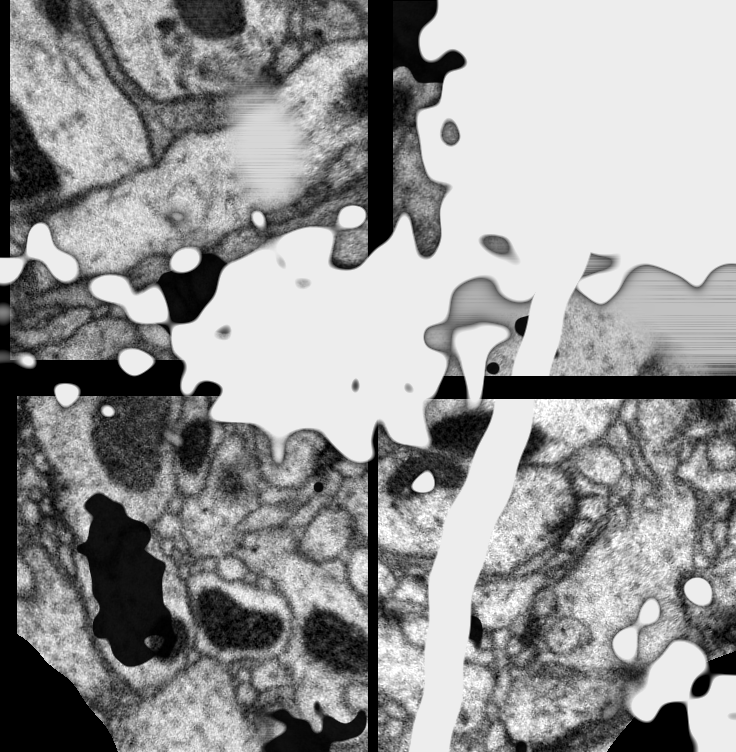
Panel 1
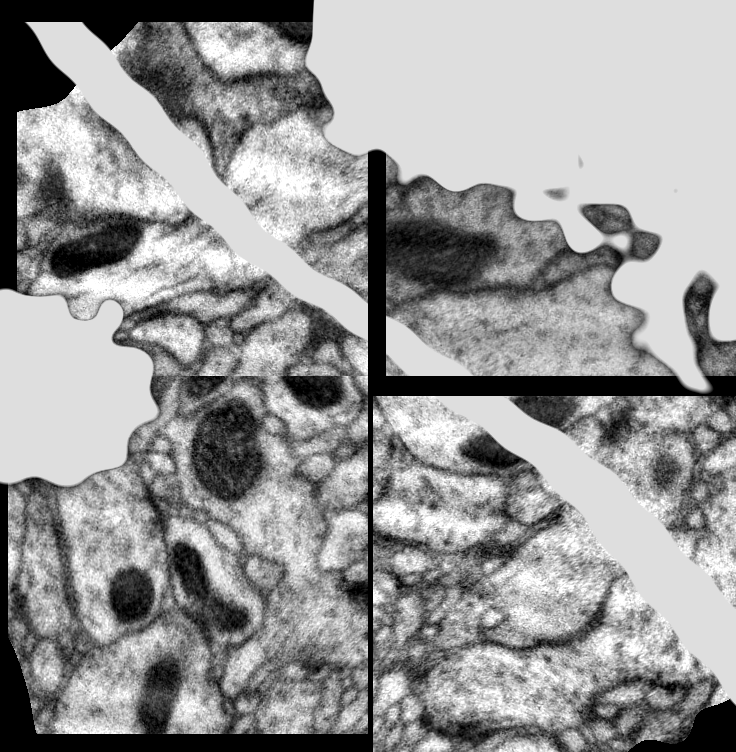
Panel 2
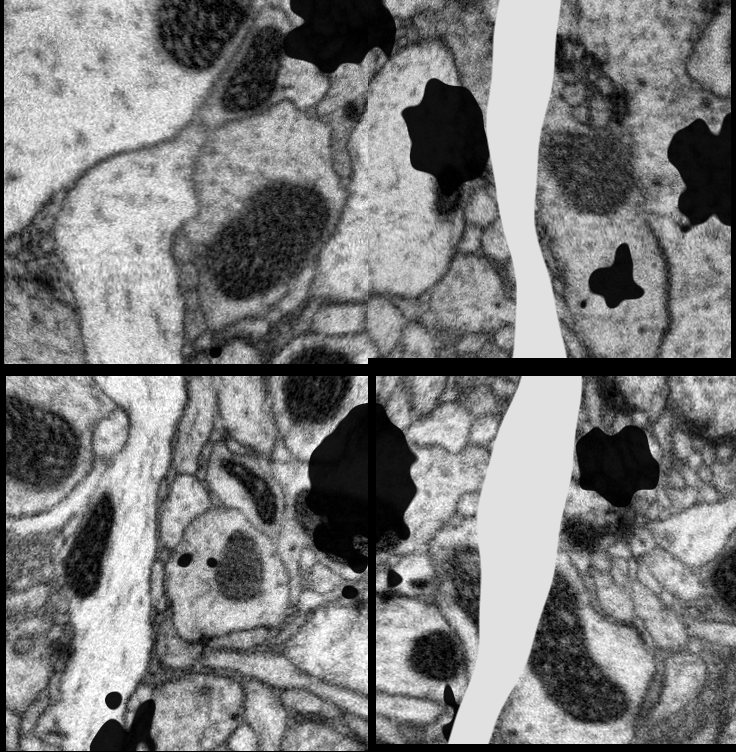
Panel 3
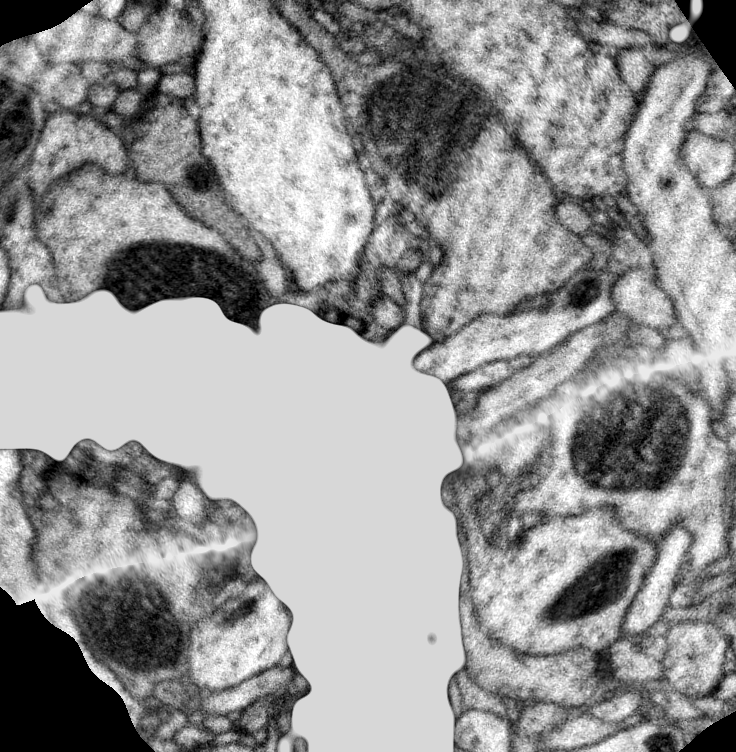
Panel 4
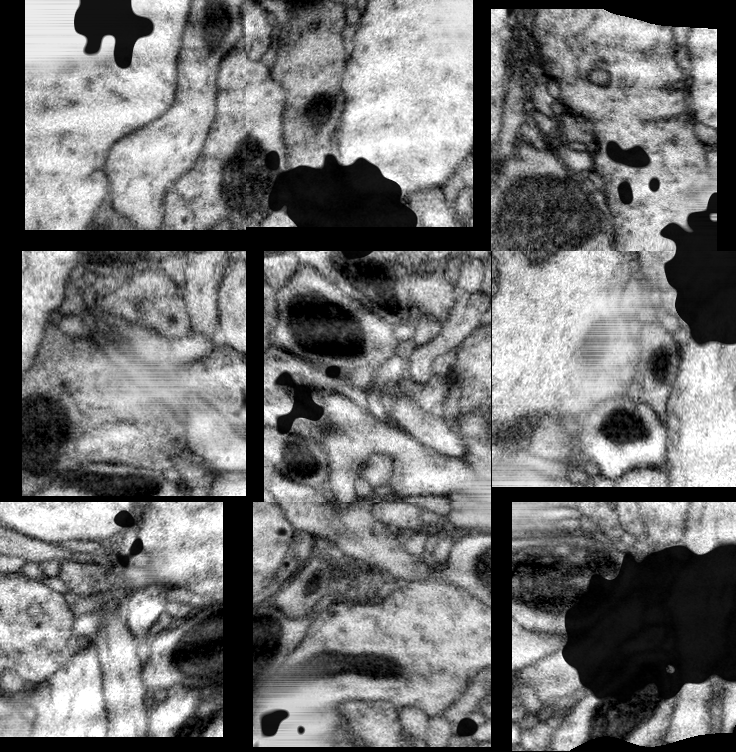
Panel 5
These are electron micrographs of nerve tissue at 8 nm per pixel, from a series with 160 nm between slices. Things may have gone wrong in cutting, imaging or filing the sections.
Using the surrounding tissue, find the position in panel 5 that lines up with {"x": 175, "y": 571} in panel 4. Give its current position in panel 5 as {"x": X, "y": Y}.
{"x": 110, "y": 430}

